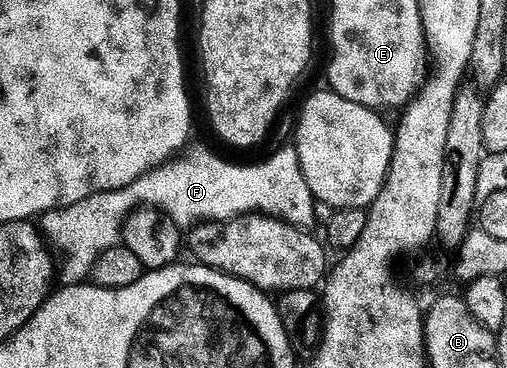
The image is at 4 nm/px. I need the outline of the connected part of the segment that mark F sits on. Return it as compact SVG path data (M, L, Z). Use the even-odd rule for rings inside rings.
M288 146L281 152L274 153L269 160L262 161L261 164L227 164L222 157L215 156L214 153L207 152L204 148L194 149L192 156L183 156L173 158L158 168L153 168L151 172L147 172L145 176L138 178L130 186L119 188L113 192L94 194L77 204L71 204L65 208L55 208L53 212L49 212L43 217L42 231L45 237L54 244L55 242L60 244L64 250L62 276L63 279L64 276L68 279L65 281L69 285L85 283L91 277L94 262L98 262L98 258L102 254L106 254L106 250L117 247L121 243L124 223L128 221L133 212L142 208L154 208L181 226L208 222L204 220L227 222L235 220L237 216L260 213L274 216L277 220L285 220L296 228L315 229L318 201L312 195L310 186L302 174L300 159L295 147Z

